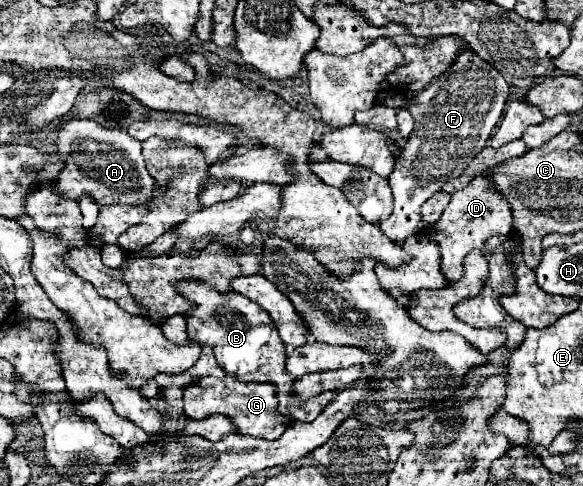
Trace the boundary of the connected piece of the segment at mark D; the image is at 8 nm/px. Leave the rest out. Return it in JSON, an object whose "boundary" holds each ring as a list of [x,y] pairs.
{"boundary":[[[475,177],[465,189],[451,195],[451,203],[447,205],[441,219],[431,227],[433,239],[441,249],[441,267],[445,277],[453,283],[463,277],[465,257],[473,249],[483,249],[485,241],[493,235],[507,235],[513,231],[513,217],[509,203],[489,185],[487,177]]]}

